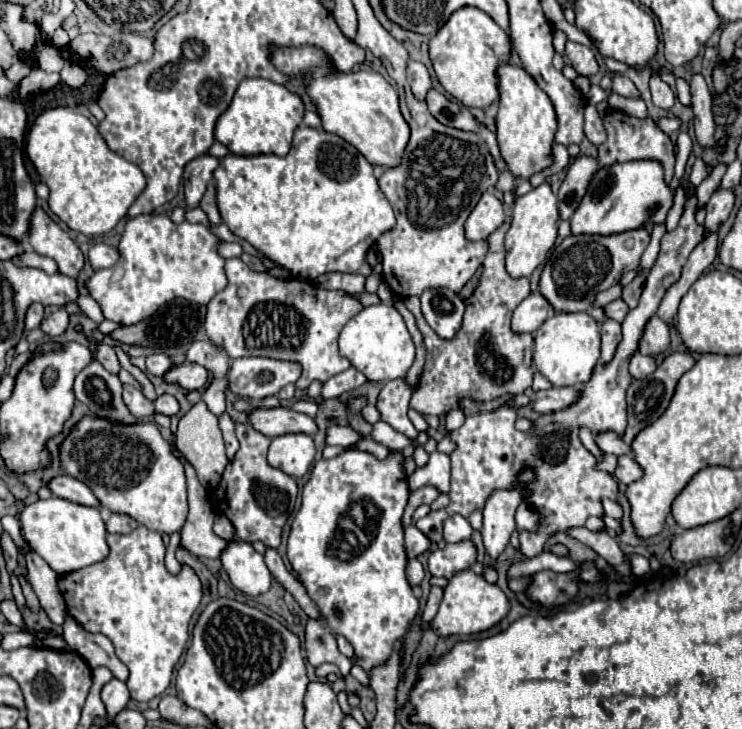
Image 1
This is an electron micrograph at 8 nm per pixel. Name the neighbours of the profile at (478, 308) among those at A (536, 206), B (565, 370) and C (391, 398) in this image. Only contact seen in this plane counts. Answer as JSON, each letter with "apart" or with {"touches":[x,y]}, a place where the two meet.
{"A":{"touches":[505,255]},"B":{"touches":[532,350]},"C":{"touches":[410,397]}}

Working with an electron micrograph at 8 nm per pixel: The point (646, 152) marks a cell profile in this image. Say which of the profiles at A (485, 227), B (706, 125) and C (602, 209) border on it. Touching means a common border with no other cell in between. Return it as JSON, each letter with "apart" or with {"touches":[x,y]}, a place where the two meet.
{"A":"apart","B":"apart","C":{"touches":[643,160]}}

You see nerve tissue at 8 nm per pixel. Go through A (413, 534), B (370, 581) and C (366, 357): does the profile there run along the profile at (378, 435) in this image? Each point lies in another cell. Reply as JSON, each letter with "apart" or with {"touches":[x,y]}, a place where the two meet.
{"A":"apart","B":{"touches":[397,449]},"C":"apart"}

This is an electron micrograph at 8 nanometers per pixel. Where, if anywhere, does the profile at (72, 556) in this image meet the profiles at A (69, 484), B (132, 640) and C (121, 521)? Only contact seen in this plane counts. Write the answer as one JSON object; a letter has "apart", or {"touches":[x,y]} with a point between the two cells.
{"A":{"touches":[75,502]},"B":{"touches":[94,562]},"C":{"touches":[105,526]}}

